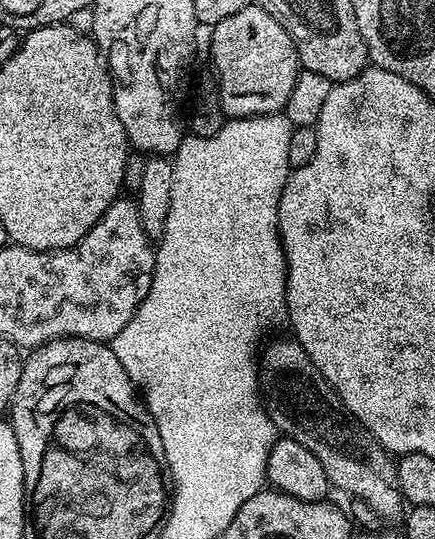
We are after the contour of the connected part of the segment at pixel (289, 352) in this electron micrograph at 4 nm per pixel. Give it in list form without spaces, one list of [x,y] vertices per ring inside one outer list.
[[[288,339],[266,343],[259,360],[259,391],[271,422],[282,437],[307,446],[319,458],[334,489],[342,488],[350,497],[367,502],[379,517],[399,515],[403,497],[394,457],[347,415],[341,399],[315,362],[311,362],[296,339]]]

